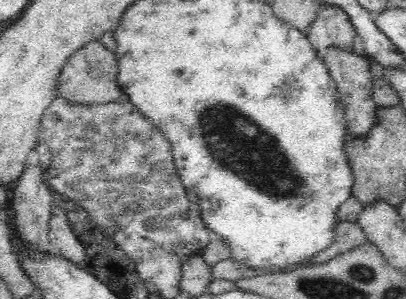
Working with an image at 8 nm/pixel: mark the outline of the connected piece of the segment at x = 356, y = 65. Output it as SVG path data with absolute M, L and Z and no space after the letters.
M330 47L322 59L327 66L327 73L335 80L341 103L344 107L344 116L347 124L348 137L365 138L374 129L377 119L377 104L373 101L372 87L374 77L371 77L370 62L367 57L358 56L351 51L343 51Z

